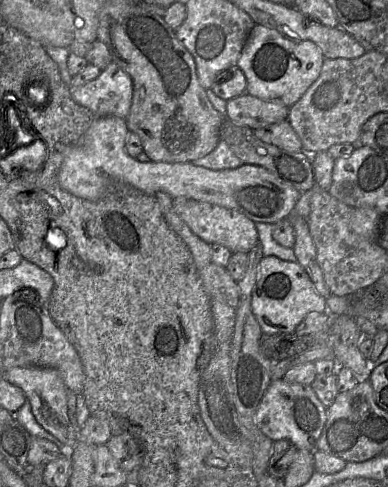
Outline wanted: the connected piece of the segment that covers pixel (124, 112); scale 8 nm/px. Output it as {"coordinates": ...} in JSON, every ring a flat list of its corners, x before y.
{"coordinates":[[114,61,100,75,81,86,71,86,72,99,96,116,126,119,132,103,133,82]]}

